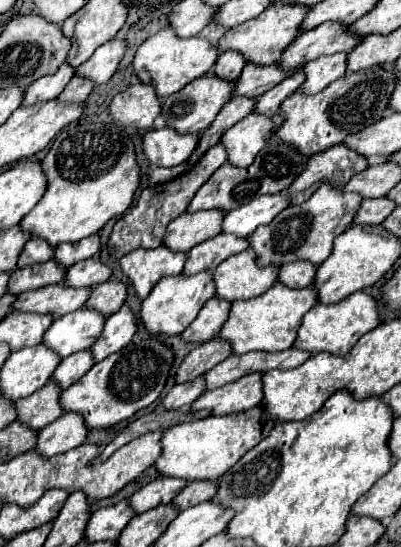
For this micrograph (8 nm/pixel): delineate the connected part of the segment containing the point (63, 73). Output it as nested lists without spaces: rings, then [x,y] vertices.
[[[65,62],[63,66],[59,66],[59,70],[57,70],[55,74],[49,74],[49,76],[45,76],[45,78],[35,80],[35,82],[27,88],[23,104],[29,106],[29,104],[35,104],[35,102],[47,102],[47,100],[57,98],[57,96],[63,92],[63,88],[67,86],[67,82],[75,76],[75,70],[77,70],[77,68],[73,68],[71,64]]]

